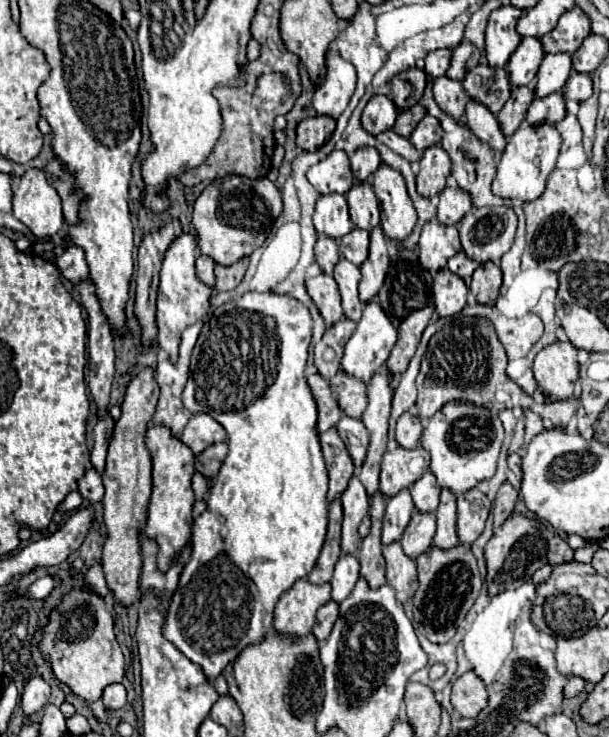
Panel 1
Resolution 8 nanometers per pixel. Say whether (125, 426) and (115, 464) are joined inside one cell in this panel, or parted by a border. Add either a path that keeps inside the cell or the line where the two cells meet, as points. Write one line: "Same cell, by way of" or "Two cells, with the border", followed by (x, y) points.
Same cell, by way of (120, 455)

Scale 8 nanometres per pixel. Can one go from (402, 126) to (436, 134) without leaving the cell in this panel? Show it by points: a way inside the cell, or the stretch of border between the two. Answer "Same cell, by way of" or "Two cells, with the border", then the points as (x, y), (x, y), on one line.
Two cells, with the border (409, 138), (412, 135), (412, 131), (418, 126), (418, 123), (427, 114)

